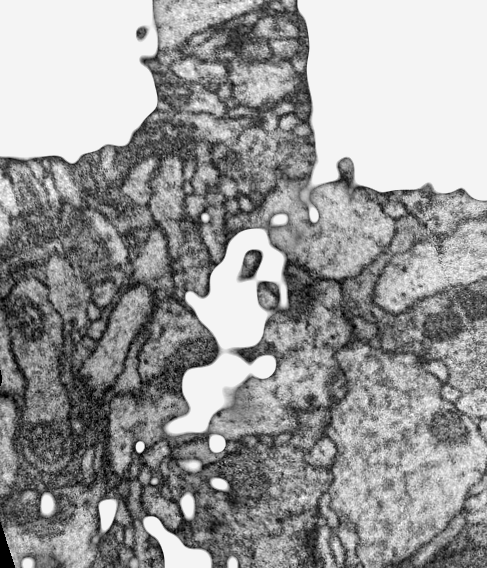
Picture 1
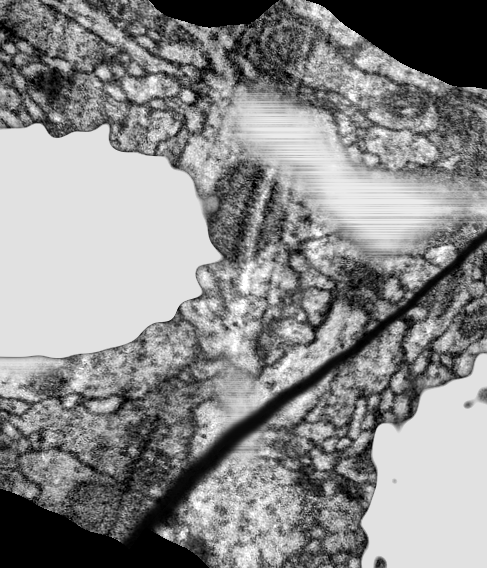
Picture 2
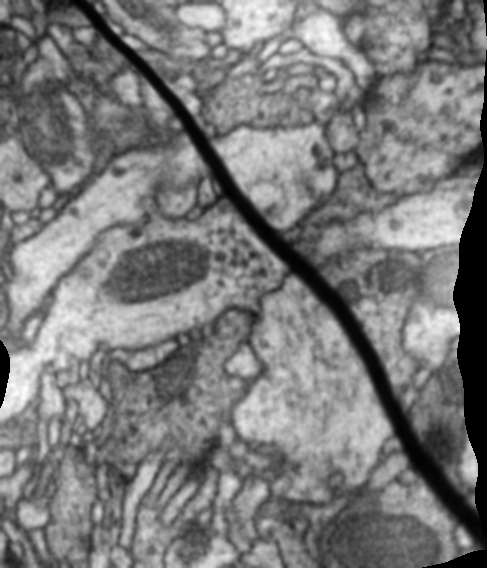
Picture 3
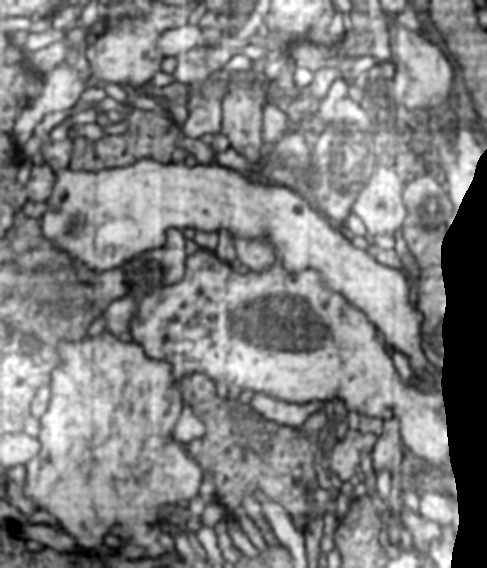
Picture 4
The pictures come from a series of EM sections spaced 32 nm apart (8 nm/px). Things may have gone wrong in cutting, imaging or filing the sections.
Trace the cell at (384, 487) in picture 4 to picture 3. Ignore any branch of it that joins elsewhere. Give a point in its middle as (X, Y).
(53, 436)

